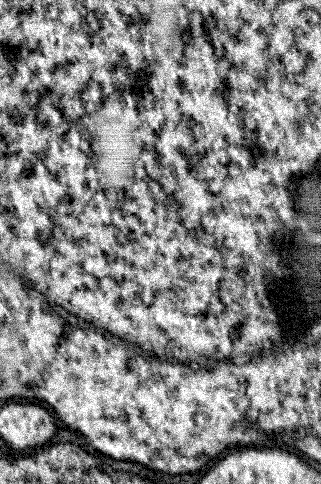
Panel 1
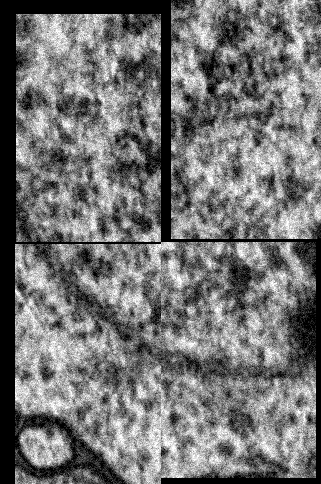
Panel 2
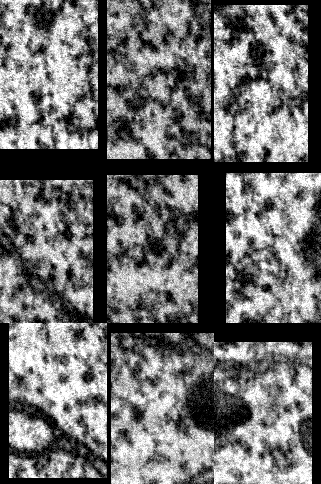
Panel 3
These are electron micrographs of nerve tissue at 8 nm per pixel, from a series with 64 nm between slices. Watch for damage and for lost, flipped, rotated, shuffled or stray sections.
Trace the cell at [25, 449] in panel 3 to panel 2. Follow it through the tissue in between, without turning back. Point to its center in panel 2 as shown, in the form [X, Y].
[44, 446]

